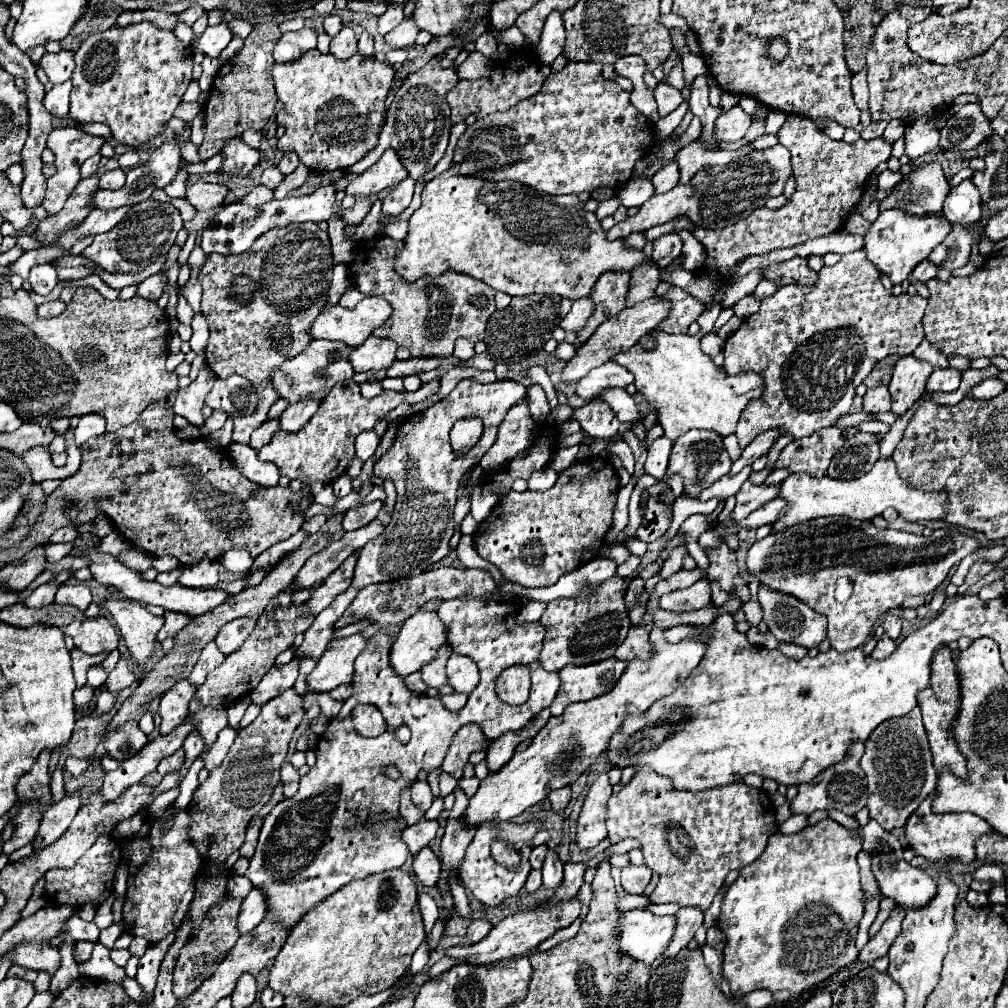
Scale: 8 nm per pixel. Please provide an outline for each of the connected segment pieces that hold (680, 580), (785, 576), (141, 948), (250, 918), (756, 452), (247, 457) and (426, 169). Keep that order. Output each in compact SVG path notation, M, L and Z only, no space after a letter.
M697 566L693 570L679 570L675 572L673 576L669 576L667 580L661 580L657 586L655 586L655 592L659 596L663 596L665 592L671 592L671 590L677 590L677 588L687 588L691 586L695 580L699 580L703 576L703 570Z
M827 516L797 524L795 528L785 528L783 532L769 534L763 540L757 540L749 548L747 568L755 574L755 580L767 584L769 588L787 592L803 600L813 610L827 616L827 638L831 648L843 652L857 646L863 646L871 636L873 622L879 614L897 608L903 600L919 594L931 594L947 576L953 564L959 564L967 554L975 552L979 542L973 536L951 532L951 530L933 530L929 538L901 532L901 530L879 530L869 520L851 520L847 516Z
M135 936L135 938L131 940L131 946L129 946L129 952L131 952L131 956L137 956L137 958L141 958L141 956L143 956L143 954L147 952L147 948L149 948L147 940L143 940L143 938Z
M249 892L249 896L243 900L239 916L237 916L237 930L239 934L247 934L255 930L263 920L263 892Z
M765 432L763 436L757 436L757 438L741 452L741 456L731 464L731 472L729 472L729 474L731 474L731 476L737 474L737 472L743 470L745 466L751 466L755 458L767 454L769 448L771 448L771 444L773 444L777 438L779 438L779 432Z
M231 444L229 446L229 458L233 460L235 468L243 472L243 476L259 486L271 488L279 484L279 468L269 462L261 462L257 458L257 452L247 444Z
M439 56L431 58L421 70L413 72L407 76L407 80L401 84L401 88L397 90L389 110L387 110L387 118L385 118L385 126L379 138L379 144L375 150L371 150L363 160L359 160L357 164L343 168L343 174L353 174L359 176L363 170L367 170L383 152L385 148L393 148L399 156L399 160L403 162L405 170L409 172L409 178L413 180L421 180L425 178L435 164L443 158L445 148L449 144L449 130L451 130L451 122L449 122L449 104L445 100L445 94L457 84L457 76L455 70L449 68L441 68L439 66Z

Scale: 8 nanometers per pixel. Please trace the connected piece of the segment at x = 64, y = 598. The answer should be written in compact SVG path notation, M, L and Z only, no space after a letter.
M61 584L55 596L55 602L59 604L71 604L79 610L85 610L91 604L91 590L83 584Z

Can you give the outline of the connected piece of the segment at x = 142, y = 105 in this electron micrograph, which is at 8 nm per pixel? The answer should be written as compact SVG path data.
M133 24L127 28L109 28L99 34L91 34L81 48L75 52L77 68L71 76L71 110L69 116L79 124L101 122L111 128L111 136L115 142L131 148L139 148L149 144L153 138L161 136L167 122L173 118L175 108L181 104L183 94L191 82L191 70L195 80L200 78L200 65L193 68L191 60L193 52L189 44L177 40L177 36L169 30L155 28L151 24Z

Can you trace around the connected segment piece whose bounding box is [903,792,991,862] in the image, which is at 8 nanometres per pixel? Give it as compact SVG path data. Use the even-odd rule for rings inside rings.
M931 792L927 796L927 800L923 800L919 804L919 808L907 818L905 826L903 826L903 834L905 840L909 844L911 850L915 850L919 856L931 860L931 862L939 862L939 860L959 860L959 862L971 862L975 860L975 840L989 832L991 826L971 814L971 812L949 812L949 814L935 814L931 804L935 800L935 792Z

